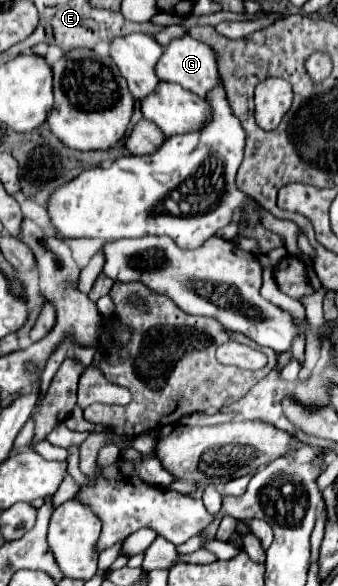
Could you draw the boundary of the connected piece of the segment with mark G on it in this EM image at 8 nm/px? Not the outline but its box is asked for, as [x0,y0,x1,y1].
[156,36,220,98]

